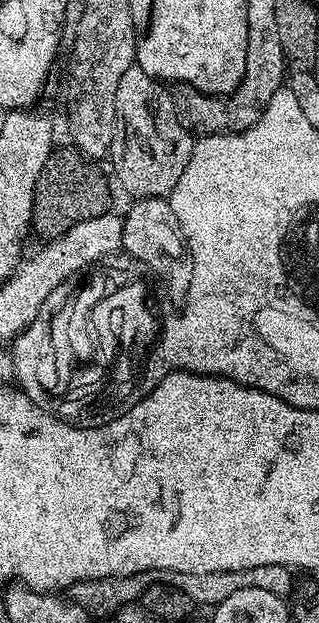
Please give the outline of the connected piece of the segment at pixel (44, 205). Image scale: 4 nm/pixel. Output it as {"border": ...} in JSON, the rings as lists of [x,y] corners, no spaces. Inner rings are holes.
{"border":[[[69,147],[54,149],[41,168],[41,175],[34,186],[32,229],[45,240],[59,238],[74,224],[91,220],[110,211],[109,184],[100,170],[87,162],[78,150]]]}

